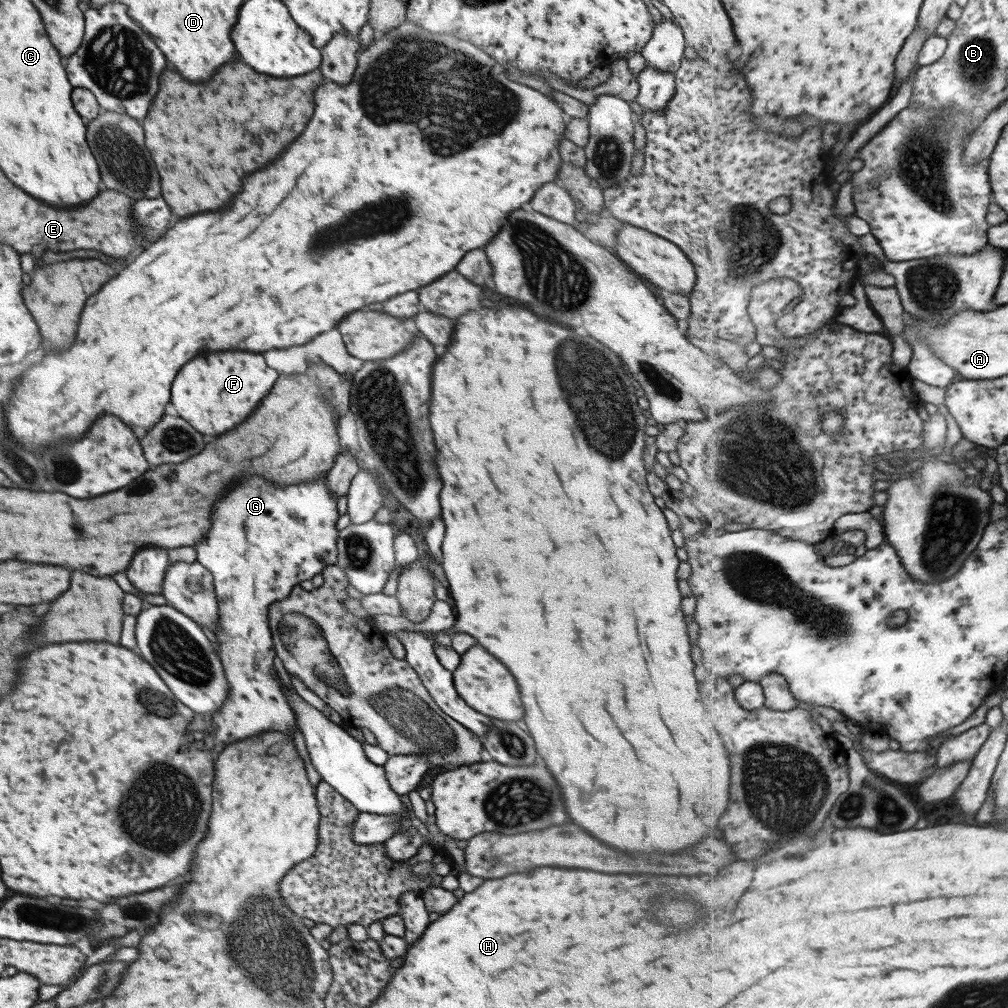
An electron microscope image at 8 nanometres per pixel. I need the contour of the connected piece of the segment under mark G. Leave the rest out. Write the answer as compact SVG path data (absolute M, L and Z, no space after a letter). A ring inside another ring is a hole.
M250 474L243 475L238 481L235 481L234 485L230 489L227 489L226 493L221 495L212 504L212 509L210 510L210 525L208 526L204 537L194 544L194 550L196 561L199 562L201 566L204 566L213 577L215 598L218 602L218 626L216 626L216 628L211 628L211 631L219 641L219 644L213 645L213 648L215 648L215 654L217 654L217 659L215 660L223 665L223 676L225 676L225 682L228 684L228 695L221 707L219 707L213 715L210 715L213 720L213 724L211 725L212 734L210 737L205 738L206 740L209 740L209 742L210 740L215 739L222 742L223 744L221 745L225 747L229 743L269 731L279 731L293 740L291 726L295 726L296 728L295 713L291 711L291 707L289 707L281 692L281 682L273 668L275 650L273 650L273 641L271 638L271 631L269 630L267 613L269 605L272 604L272 602L287 598L291 589L294 588L294 586L297 586L299 582L303 582L303 580L311 580L312 576L321 573L327 565L336 564L336 536L338 535L338 530L336 529L335 523L340 514L338 513L335 501L336 498L328 491L325 476L319 476L319 478L313 479L312 481L301 481L285 486L279 486L271 481L265 481L262 476Z

